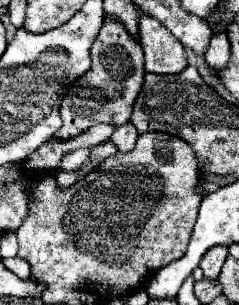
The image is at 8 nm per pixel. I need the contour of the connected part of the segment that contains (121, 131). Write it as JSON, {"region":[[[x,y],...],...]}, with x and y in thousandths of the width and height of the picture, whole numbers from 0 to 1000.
{"region":[[[527,400],[527,407],[510,407],[510,413],[494,413],[477,426],[477,439],[469,439],[460,459],[485,472],[485,485],[502,498],[544,498],[561,485],[561,472],[569,472],[569,452],[577,452],[577,433],[569,433],[561,407]]]}

